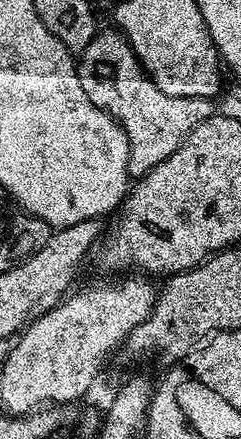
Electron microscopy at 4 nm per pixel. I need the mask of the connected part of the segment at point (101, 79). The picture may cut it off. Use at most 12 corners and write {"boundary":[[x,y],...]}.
{"boundary":[[120,30],[79,52],[83,93],[129,138],[129,174],[167,161],[213,99],[171,97]]}

